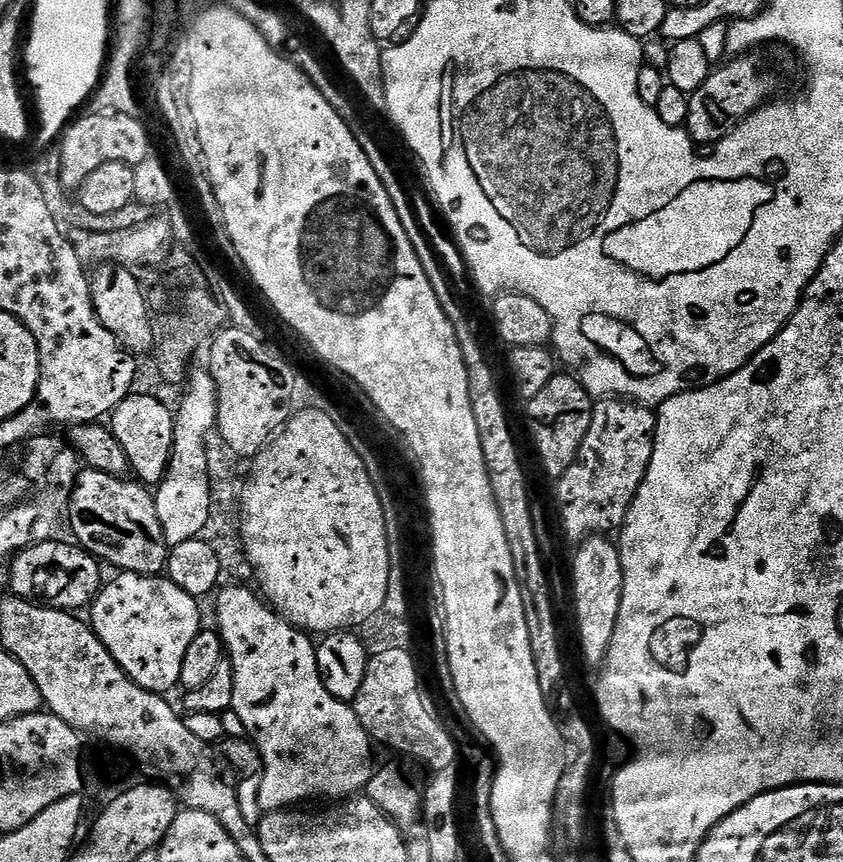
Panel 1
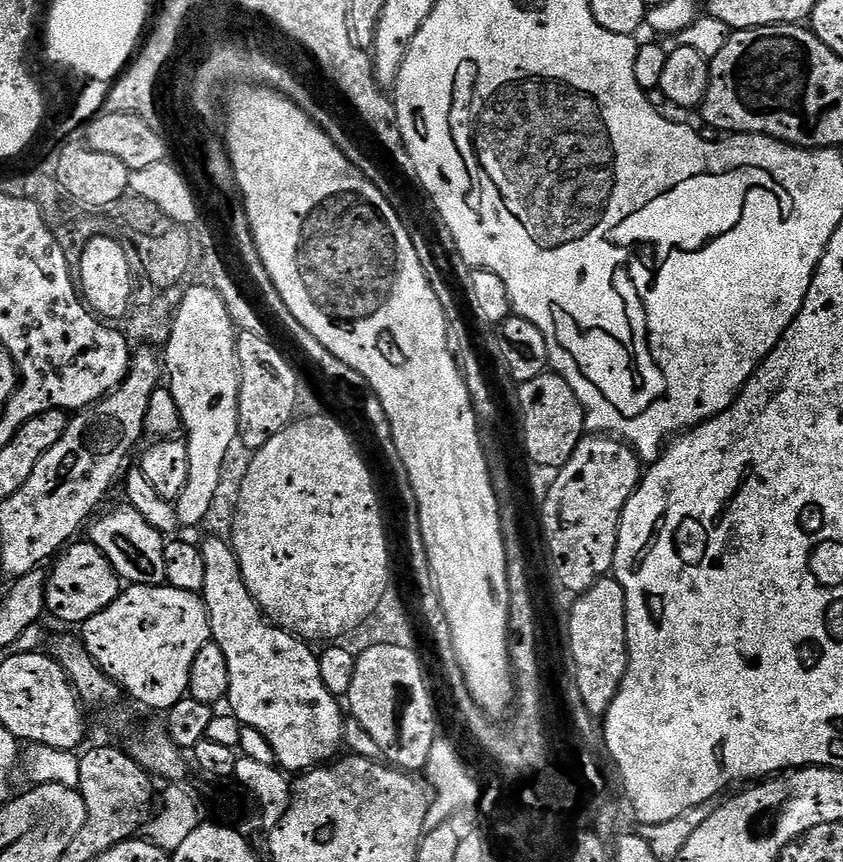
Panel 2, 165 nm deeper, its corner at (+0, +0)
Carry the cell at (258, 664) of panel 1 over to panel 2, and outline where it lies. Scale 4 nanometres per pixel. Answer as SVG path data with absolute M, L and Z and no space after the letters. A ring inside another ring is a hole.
M210 537L202 544L200 553L202 562L206 562L206 582L202 599L208 607L208 625L212 627L211 639L220 647L222 654L226 654L226 666L230 666L226 704L232 707L229 708L231 715L235 716L243 727L258 730L258 734L262 734L262 738L270 742L276 755L276 764L285 773L303 774L313 768L327 765L344 744L346 716L342 711L341 701L332 696L330 690L326 690L326 682L322 682L317 653L312 653L308 649L311 647L303 639L285 632L283 628L277 628L266 619L242 578L240 563L227 539Z

